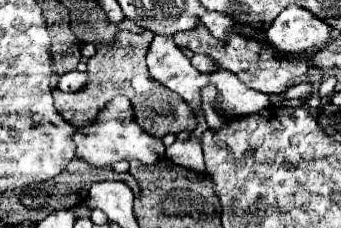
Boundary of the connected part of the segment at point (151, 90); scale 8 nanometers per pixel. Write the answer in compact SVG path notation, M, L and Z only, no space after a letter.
M118 31L114 41L110 45L96 45L96 55L90 57L88 61L88 87L80 93L68 95L62 93L60 89L54 89L54 105L60 111L60 115L72 123L76 129L80 127L88 127L90 123L96 121L98 111L106 107L108 101L112 101L116 95L124 95L130 99L132 103L132 111L134 111L134 119L136 123L150 135L154 137L164 137L168 133L180 133L180 131L194 131L198 127L198 119L192 107L188 107L188 103L176 95L174 91L170 91L168 87L160 85L156 79L152 79L148 75L146 63L144 63L144 55L148 49L148 43L152 41L154 33L152 31L142 31L142 33L130 33L130 31Z

